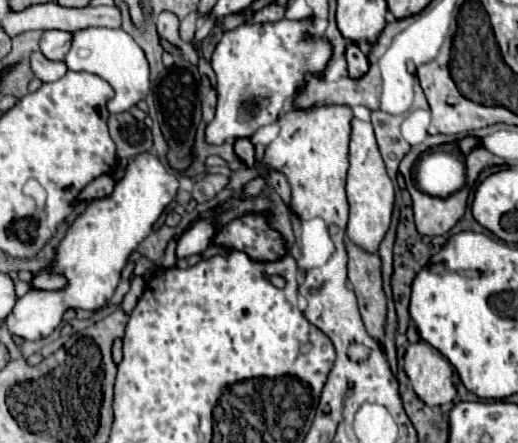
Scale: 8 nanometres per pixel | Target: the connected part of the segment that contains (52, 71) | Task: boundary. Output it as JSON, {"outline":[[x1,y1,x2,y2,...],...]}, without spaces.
{"outline":[[33,51,31,53,31,69,33,73,43,81,43,83,49,83,49,81,57,81,59,77,65,75,65,65,61,61,49,61,41,55,41,51]]}

